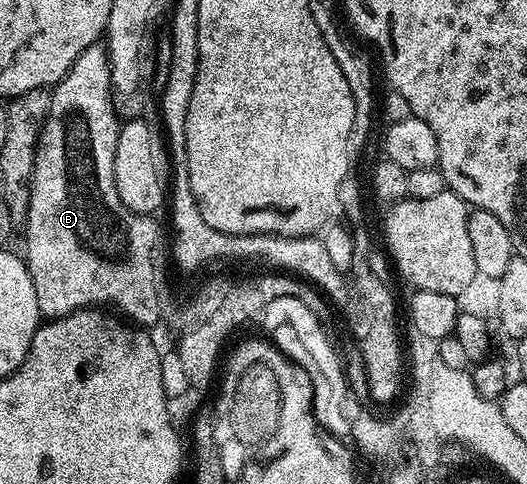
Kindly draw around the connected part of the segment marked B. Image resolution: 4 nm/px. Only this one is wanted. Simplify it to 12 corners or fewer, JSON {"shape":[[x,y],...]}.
{"shape":[[105,46],[50,91],[24,262],[39,316],[162,315],[157,218],[116,193]]}

